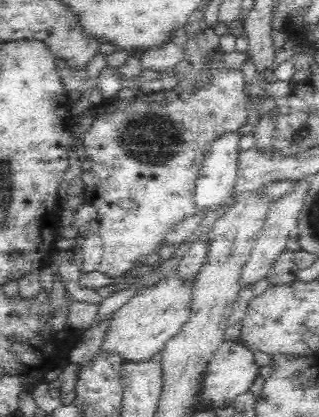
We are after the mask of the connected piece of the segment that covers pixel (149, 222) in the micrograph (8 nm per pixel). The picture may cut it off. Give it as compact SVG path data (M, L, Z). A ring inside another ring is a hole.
M206 29L201 34L196 35L195 37L190 37L185 46L184 61L171 71L171 74L174 74L178 79L178 85L174 89L171 91L154 91L147 94L137 92L133 101L123 100L123 105L114 113L104 116L102 115L102 117L96 119L89 131L85 134L84 148L81 151L88 156L91 156L93 164L88 171L83 172L82 174L82 179L84 179L84 200L88 204L94 205L96 208L98 208L96 220L99 222L99 231L100 235L102 235L103 242L103 255L101 256L100 264L98 264L96 267L98 272L103 272L112 278L122 278L122 276L126 276L126 274L128 274L128 270L130 270L133 266L140 265L140 260L142 260L144 256L148 256L148 254L152 254L152 252L159 251L166 241L166 234L170 234L170 230L173 230L174 226L176 226L178 222L182 222L182 220L190 218L190 216L196 213L193 203L195 184L200 169L202 168L206 158L208 158L208 153L210 153L210 150L212 149L213 142L226 134L236 134L238 128L242 128L242 126L249 122L248 96L242 92L242 88L246 83L245 77L240 69L228 73L220 73L221 52L218 53L218 46L219 37L214 34L214 30L212 29ZM212 52L215 52L215 54L218 55L216 58L214 58L214 60L212 60L212 62L210 62L210 64L207 64L205 61L211 56ZM126 196L128 196L128 198L134 198L136 207L130 208L129 210L124 210L118 205L120 198L126 198Z

